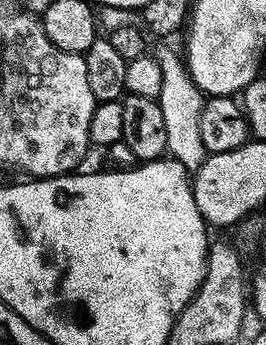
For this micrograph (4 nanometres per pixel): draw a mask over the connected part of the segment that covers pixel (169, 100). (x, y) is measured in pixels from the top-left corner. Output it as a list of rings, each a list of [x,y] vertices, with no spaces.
[[[161,42],[153,56],[161,68],[162,86],[159,89],[158,103],[164,117],[165,132],[168,133],[166,146],[168,155],[178,160],[188,173],[194,174],[207,158],[208,152],[204,148],[201,133],[199,133],[199,120],[205,104],[203,92],[197,89],[186,69],[182,57],[169,46],[170,43]]]

